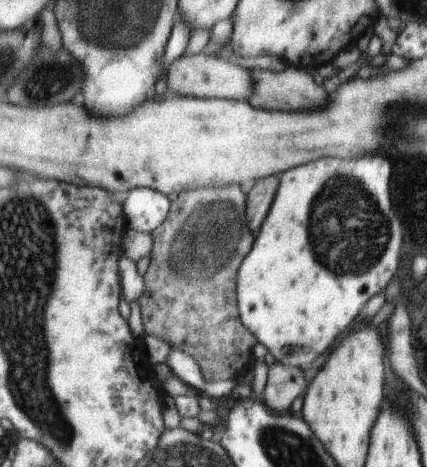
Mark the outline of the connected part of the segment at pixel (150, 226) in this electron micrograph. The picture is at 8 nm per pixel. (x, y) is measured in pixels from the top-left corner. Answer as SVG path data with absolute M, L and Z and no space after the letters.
M135 188L125 196L125 209L129 228L154 233L172 212L168 194L153 188Z

